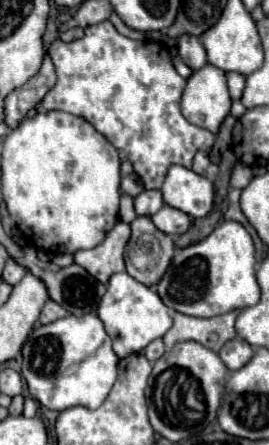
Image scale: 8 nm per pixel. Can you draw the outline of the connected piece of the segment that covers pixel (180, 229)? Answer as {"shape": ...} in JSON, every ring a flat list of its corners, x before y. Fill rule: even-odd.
{"shape":[[162,206,152,216,152,222,154,222,156,230,160,230,160,232,164,232,168,236,178,236,178,234,184,234,188,230,192,220,184,212,176,210,172,206]]}

